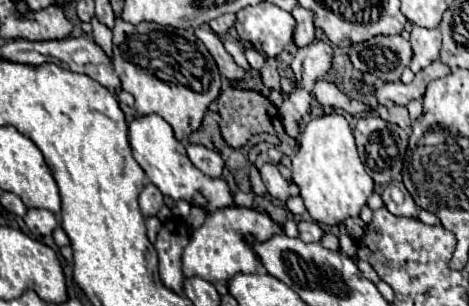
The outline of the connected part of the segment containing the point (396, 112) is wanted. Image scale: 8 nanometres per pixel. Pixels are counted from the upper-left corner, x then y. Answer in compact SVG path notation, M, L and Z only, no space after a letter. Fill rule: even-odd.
M376 107L376 111L378 111L378 115L384 119L384 121L388 121L388 123L394 123L394 125L400 125L400 127L404 127L404 129L408 129L410 127L410 117L408 117L408 111L406 111L406 107Z

